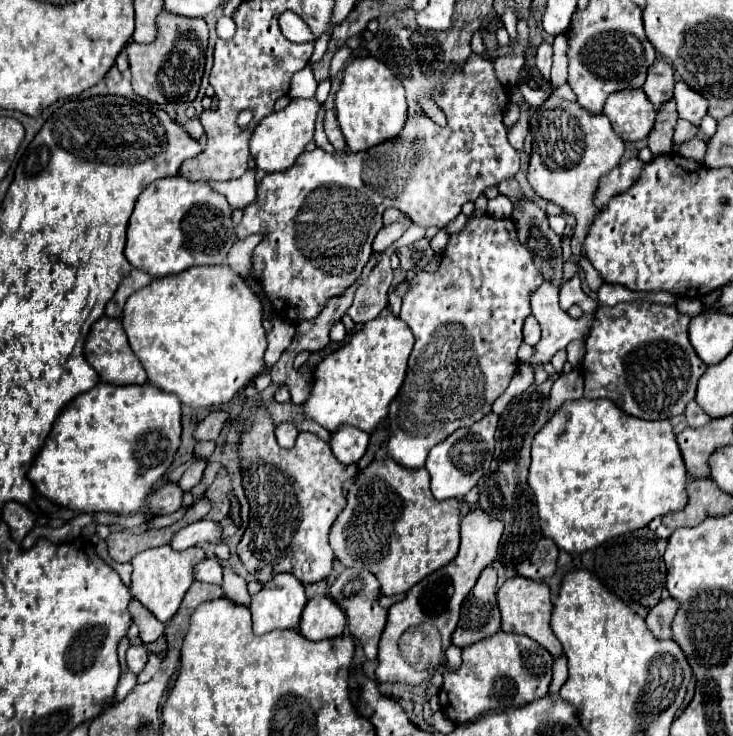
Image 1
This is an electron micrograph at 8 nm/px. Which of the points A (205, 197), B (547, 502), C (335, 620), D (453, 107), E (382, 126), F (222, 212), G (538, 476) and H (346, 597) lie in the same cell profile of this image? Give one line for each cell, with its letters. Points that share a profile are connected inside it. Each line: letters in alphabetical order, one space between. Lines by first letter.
A F
B G
C
D
E
H

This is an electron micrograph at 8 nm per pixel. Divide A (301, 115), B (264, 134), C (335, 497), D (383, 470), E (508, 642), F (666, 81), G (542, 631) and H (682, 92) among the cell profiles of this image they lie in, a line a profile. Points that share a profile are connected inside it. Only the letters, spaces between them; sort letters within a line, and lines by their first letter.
A B
C
D
E
F
G
H

